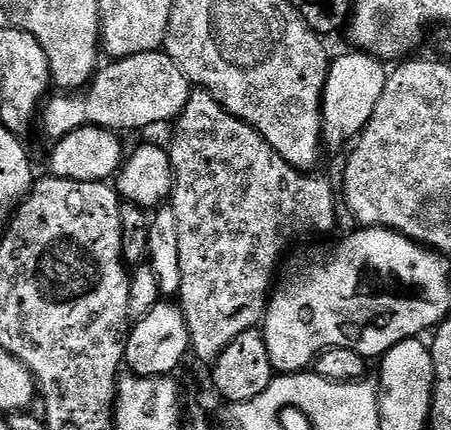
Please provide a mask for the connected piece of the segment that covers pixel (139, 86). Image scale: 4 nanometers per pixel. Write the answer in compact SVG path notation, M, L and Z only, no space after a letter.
M159 49L130 55L127 59L110 61L95 74L81 93L58 93L50 104L47 102L40 111L40 123L50 141L63 139L81 127L104 127L108 131L142 131L157 123L177 120L190 101L192 84L167 55Z

